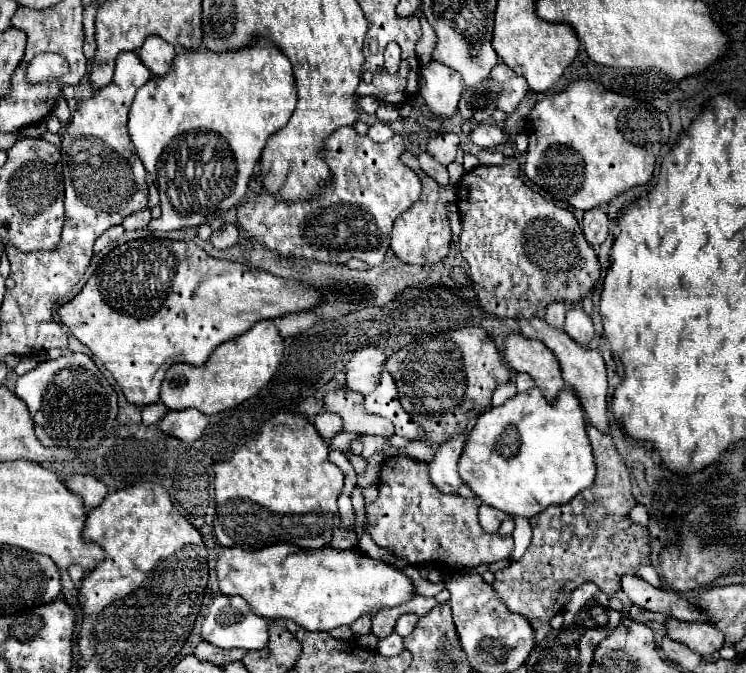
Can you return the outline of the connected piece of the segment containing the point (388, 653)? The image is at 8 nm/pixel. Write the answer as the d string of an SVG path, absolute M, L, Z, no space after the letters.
M391 633L387 639L381 639L381 641L379 641L377 651L379 651L383 657L395 657L395 655L401 655L401 653L405 651L403 637L399 637L397 633Z

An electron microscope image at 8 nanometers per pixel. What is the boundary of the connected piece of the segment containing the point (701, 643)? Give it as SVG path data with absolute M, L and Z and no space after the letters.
M667 619L667 635L675 641L689 645L699 655L711 655L725 645L723 633L715 625L689 623L679 619Z

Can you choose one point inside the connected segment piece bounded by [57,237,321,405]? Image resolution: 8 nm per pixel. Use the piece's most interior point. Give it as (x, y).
(151, 300)

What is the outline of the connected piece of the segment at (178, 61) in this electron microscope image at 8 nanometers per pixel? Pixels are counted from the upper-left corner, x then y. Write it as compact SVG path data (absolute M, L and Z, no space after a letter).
M260 38L256 41L251 41L251 45L245 45L243 49L223 51L223 53L221 51L215 53L215 51L209 51L209 49L183 49L183 51L179 51L175 55L175 59L173 59L173 65L171 65L169 73L165 73L163 77L151 77L137 91L137 95L133 99L133 105L131 105L131 111L129 111L129 135L131 135L131 141L133 141L139 159L143 161L147 173L151 175L151 179L157 185L159 195L161 195L163 213L161 213L159 219L151 221L147 229L149 231L175 231L175 229L181 229L181 227L197 227L197 225L205 223L211 215L223 213L223 211L229 211L231 207L235 207L243 199L243 195L247 191L249 179L253 175L253 169L255 169L259 157L261 157L261 151L265 147L267 137L289 121L289 117L295 111L295 105L297 105L297 83L295 83L291 61L271 41Z

